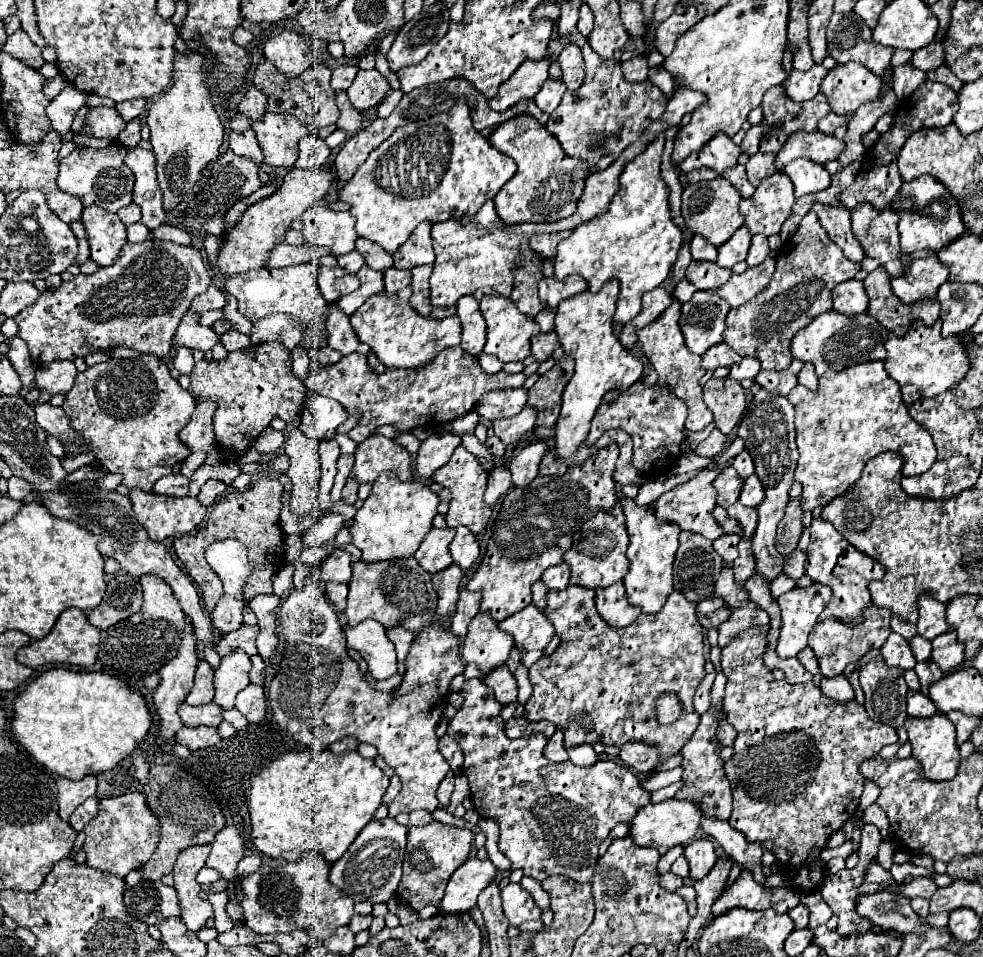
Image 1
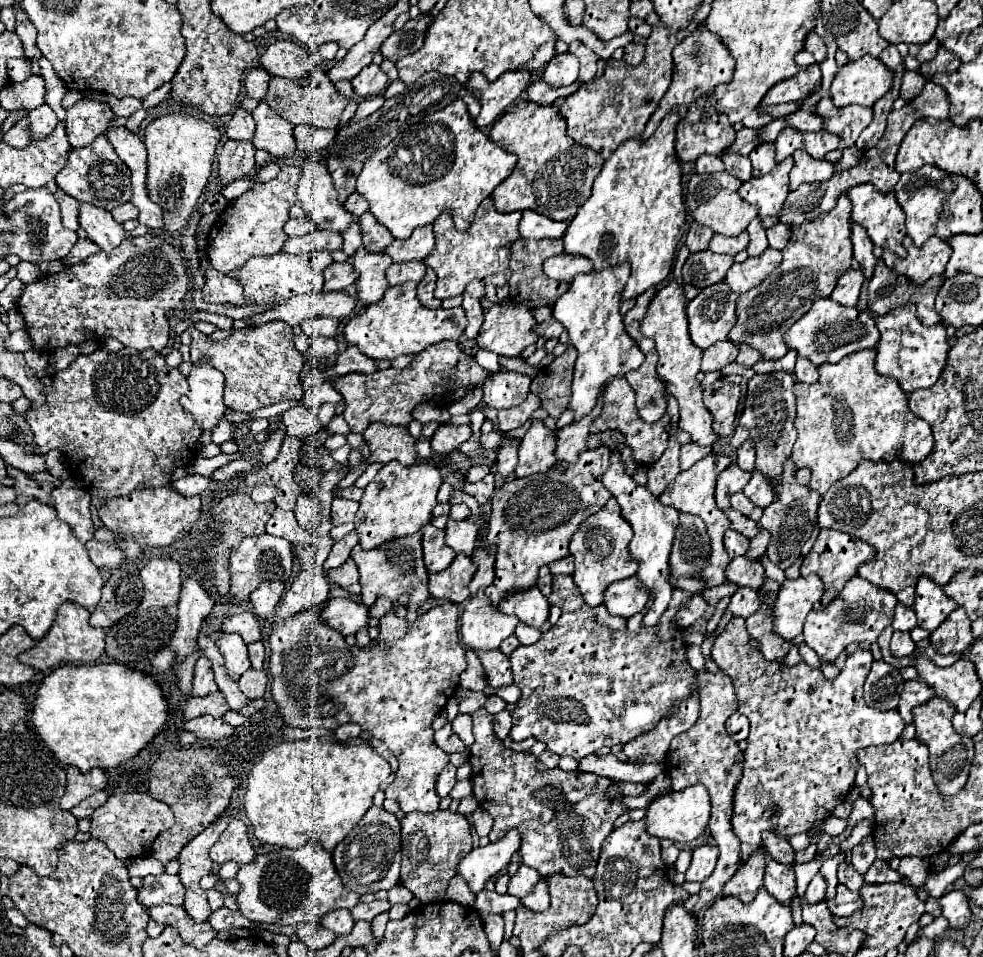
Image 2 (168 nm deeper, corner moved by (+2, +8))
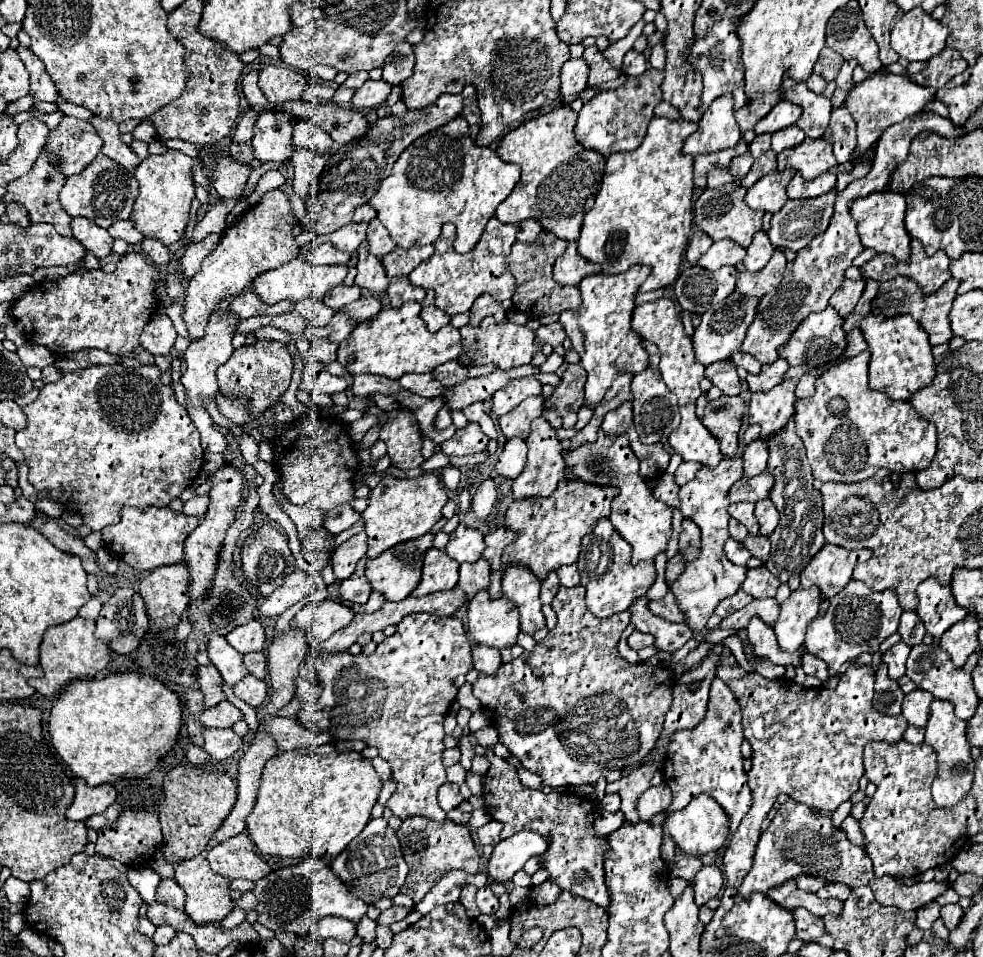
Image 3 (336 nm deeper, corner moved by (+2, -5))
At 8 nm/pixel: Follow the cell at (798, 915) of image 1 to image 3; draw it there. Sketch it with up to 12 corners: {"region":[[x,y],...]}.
{"region":[[826,885],[816,895],[822,899],[846,901],[848,885]]}

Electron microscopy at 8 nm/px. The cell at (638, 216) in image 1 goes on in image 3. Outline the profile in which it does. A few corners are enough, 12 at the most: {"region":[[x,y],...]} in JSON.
{"region":[[654,117],[608,157],[578,253],[640,291],[674,283],[692,231],[696,123]]}

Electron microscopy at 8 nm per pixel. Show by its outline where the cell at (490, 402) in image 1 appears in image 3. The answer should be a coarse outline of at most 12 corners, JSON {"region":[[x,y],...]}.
{"region":[[536,377],[514,379],[492,397],[492,413],[502,417],[526,397],[540,395]]}

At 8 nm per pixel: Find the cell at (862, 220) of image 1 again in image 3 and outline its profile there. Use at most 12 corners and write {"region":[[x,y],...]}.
{"region":[[876,191],[854,199],[862,245],[910,255],[912,239],[902,221],[904,195]]}

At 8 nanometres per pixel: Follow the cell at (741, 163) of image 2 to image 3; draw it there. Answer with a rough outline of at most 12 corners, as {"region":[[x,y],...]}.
{"region":[[750,151],[730,161],[730,173],[742,179],[754,159]]}

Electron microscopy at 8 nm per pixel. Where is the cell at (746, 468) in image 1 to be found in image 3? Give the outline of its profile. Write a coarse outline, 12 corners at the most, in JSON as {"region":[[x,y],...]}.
{"region":[[762,439],[746,445],[744,475],[766,469],[768,445]]}

